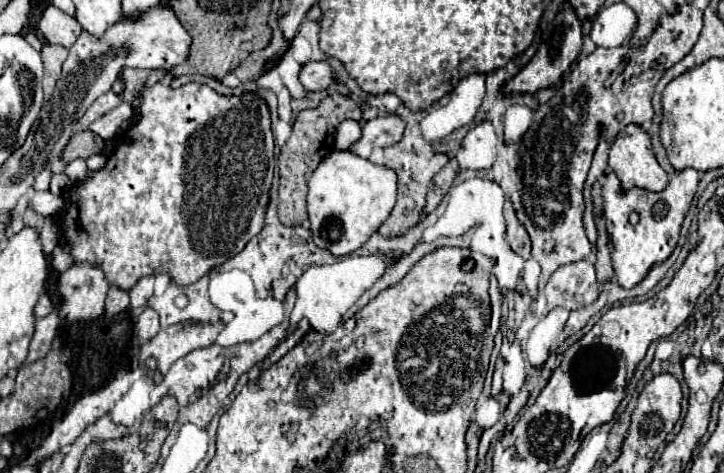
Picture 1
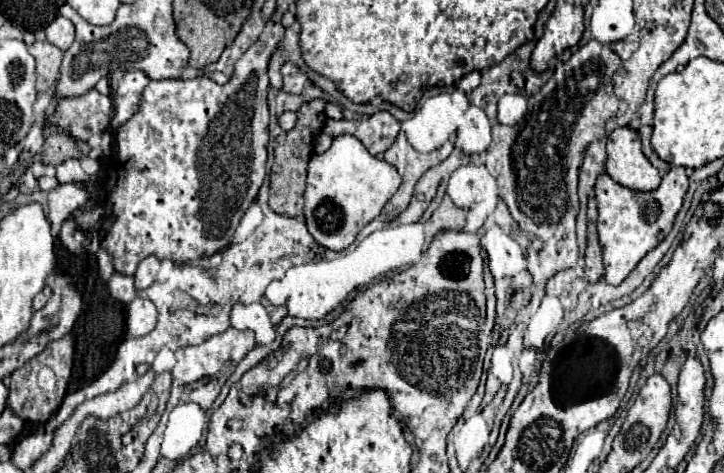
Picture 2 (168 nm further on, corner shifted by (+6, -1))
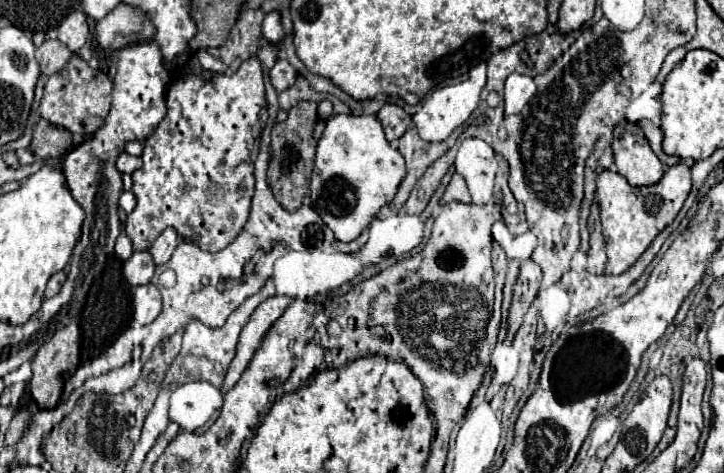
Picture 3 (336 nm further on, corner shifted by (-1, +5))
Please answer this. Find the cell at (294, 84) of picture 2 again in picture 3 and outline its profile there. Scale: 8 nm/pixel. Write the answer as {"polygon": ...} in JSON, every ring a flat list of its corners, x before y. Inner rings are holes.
{"polygon":[[277,59,275,67,269,71,269,79,271,79,271,85,275,87,275,91,281,93,295,83,297,71,285,59]]}

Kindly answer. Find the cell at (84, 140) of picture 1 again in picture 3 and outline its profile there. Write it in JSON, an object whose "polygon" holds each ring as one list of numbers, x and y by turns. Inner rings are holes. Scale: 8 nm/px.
{"polygon":[[41,119,35,125,33,139,31,139,31,151,37,159,63,157,71,147,73,147,73,141,71,141,71,133,67,129,51,125,45,119]]}

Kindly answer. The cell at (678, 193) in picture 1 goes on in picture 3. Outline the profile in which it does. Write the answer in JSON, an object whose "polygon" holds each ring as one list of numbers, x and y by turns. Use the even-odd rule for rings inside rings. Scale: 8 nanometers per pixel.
{"polygon":[[677,163,665,171,659,183,649,187,633,187,627,179,615,171,603,171,597,179,597,199,601,209,601,225,605,237,607,265,605,271,611,275,625,273,651,241,675,219,691,191,691,171,685,163]]}

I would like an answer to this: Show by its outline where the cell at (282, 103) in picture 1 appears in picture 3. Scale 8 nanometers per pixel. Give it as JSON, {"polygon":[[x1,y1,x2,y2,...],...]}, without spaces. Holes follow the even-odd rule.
{"polygon":[[269,11,265,15,263,37,271,43,281,43,283,41,283,27,281,27,281,13,279,11]]}

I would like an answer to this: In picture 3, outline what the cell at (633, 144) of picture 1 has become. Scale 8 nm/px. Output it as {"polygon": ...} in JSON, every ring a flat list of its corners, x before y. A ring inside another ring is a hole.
{"polygon":[[629,121,615,125,611,147,617,171,629,181,629,185,655,185,663,177,663,163,651,151,639,125]]}

